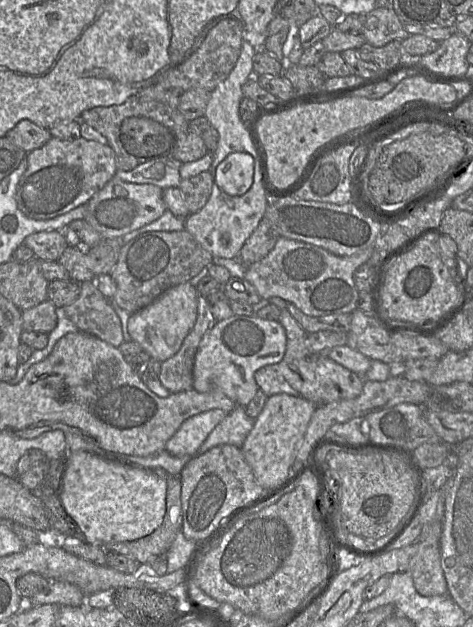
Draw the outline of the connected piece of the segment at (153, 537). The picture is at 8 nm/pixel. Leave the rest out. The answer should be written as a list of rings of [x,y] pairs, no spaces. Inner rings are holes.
[[[166,475],[166,483],[166,513],[162,524],[151,534],[140,539],[101,546],[106,552],[114,551],[146,564],[151,556],[157,556],[169,550],[182,525],[180,477]]]

